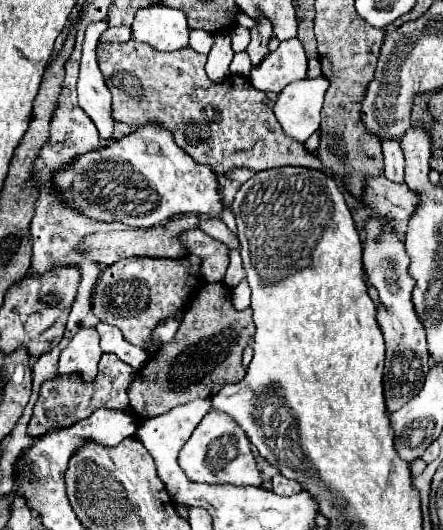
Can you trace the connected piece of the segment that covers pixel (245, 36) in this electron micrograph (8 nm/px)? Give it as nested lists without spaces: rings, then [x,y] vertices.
[[[236,26],[232,32],[230,32],[230,38],[232,38],[232,50],[234,52],[244,52],[246,46],[250,44],[250,32],[242,26]]]

